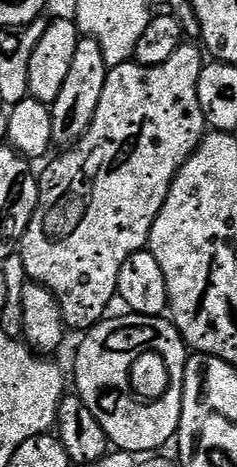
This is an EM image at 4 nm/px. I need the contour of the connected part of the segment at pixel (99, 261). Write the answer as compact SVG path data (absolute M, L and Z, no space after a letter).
M186 41L176 49L168 61L155 67L142 67L135 61L131 61L119 67L109 68L107 81L104 83L104 91L100 96L100 103L96 107L95 116L92 117L91 126L77 141L76 145L63 150L61 152L63 155L59 159L51 158L45 164L45 166L47 165L46 172L41 172L38 181L38 208L22 238L20 254L24 261L27 280L31 283L42 283L54 292L67 328L74 330L75 327L78 333L85 333L107 318L109 311L106 310L109 309L110 302L115 302L118 293L118 278L120 277L120 269L124 269L124 261L128 261L128 257L132 257L137 251L143 250L149 244L150 230L168 197L174 178L178 175L178 170L186 164L188 157L192 157L192 153L198 147L198 142L202 140L203 135L207 134L208 124L200 109L200 97L198 96L198 82L204 66L202 55L204 56L204 51L201 46L195 45L193 47L189 41Z

